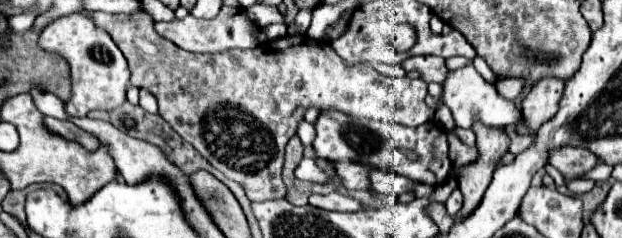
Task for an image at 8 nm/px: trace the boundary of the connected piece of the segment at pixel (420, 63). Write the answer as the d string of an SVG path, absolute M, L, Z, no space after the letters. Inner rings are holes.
M418 55L418 57L408 57L404 61L404 69L406 71L420 71L422 73L422 79L426 83L430 81L436 81L436 83L442 83L446 79L446 65L444 65L444 59L442 57L434 57L434 55Z

